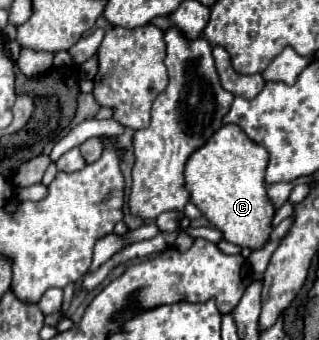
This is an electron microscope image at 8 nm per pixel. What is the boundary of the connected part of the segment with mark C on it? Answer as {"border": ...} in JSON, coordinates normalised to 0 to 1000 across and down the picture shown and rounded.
{"border":[[[705,365],[592,465],[580,488],[580,535],[599,565],[599,594],[674,671],[699,682],[712,712],[755,729],[818,735],[856,676],[850,647],[862,635],[862,606],[837,576],[837,476],[843,453],[818,424],[781,412],[749,371]]]}

